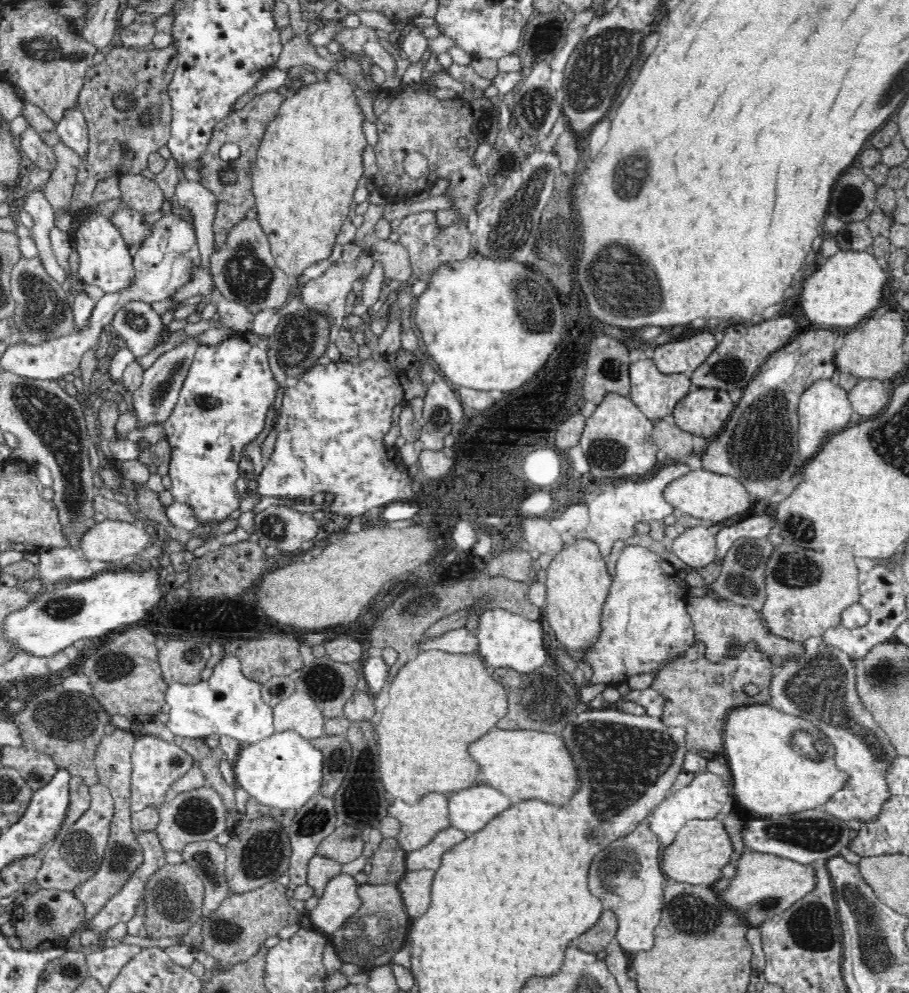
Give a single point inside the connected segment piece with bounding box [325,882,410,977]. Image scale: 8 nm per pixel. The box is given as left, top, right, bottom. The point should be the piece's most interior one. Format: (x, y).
(372, 936)

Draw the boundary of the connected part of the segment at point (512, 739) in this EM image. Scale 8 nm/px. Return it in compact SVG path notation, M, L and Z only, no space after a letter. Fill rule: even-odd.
M492 729L468 742L467 753L478 764L487 785L506 796L541 796L542 801L565 803L576 790L576 766L570 754L562 752L559 734L531 729ZM568 758L568 760L566 760Z

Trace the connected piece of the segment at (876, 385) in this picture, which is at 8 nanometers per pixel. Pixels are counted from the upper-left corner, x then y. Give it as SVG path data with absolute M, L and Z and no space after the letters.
M858 378L856 386L848 392L853 412L864 418L872 418L882 414L889 398L889 383L875 378Z

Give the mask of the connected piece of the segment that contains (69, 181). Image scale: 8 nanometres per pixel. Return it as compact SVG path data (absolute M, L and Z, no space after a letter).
M62 140L50 149L54 151L56 166L50 173L43 195L54 212L62 210L62 214L70 215L70 212L73 211L70 204L72 204L72 196L74 196L80 156Z

